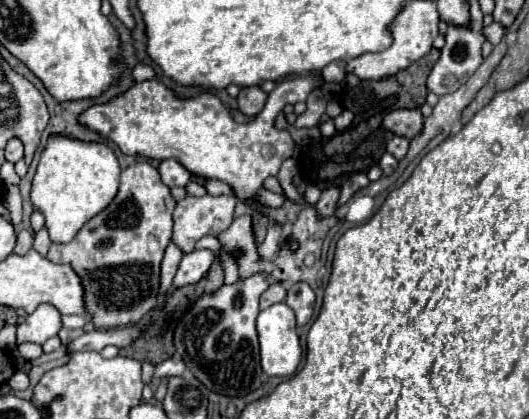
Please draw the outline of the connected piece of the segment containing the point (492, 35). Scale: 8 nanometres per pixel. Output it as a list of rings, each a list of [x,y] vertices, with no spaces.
[[[493,22],[491,25],[484,27],[483,36],[485,36],[487,41],[493,44],[493,46],[501,42],[503,34],[505,34],[505,26],[503,26],[503,24]]]

